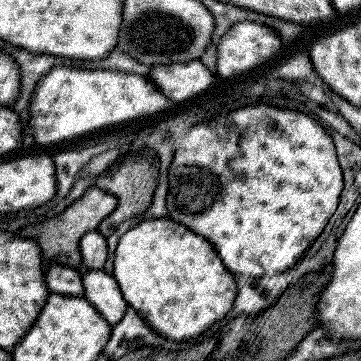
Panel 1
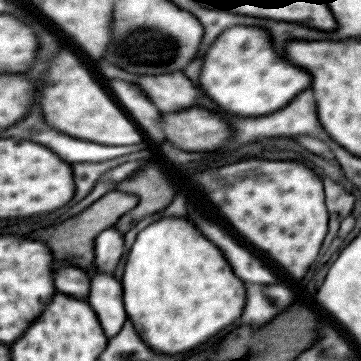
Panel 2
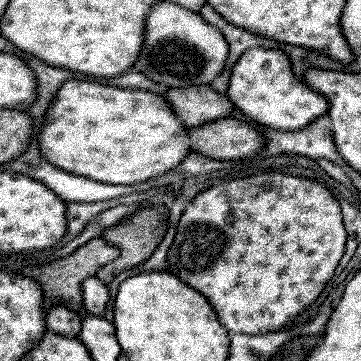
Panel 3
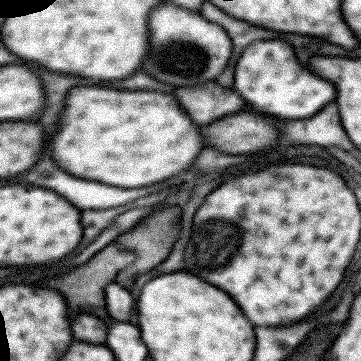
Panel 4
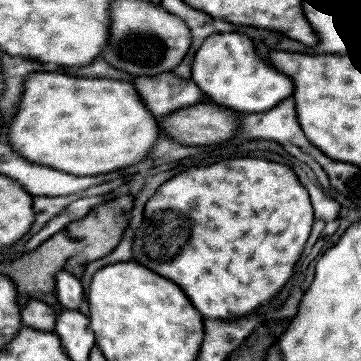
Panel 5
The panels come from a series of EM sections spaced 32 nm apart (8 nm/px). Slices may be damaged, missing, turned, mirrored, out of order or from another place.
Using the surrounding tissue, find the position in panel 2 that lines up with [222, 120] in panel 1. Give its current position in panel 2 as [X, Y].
[209, 173]

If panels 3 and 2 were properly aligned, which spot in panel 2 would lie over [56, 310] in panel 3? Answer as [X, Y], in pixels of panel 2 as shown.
[67, 272]

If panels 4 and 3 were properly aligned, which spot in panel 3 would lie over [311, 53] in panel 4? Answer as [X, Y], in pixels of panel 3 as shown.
[308, 65]

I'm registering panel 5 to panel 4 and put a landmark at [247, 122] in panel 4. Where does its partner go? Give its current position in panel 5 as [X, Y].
[202, 114]

